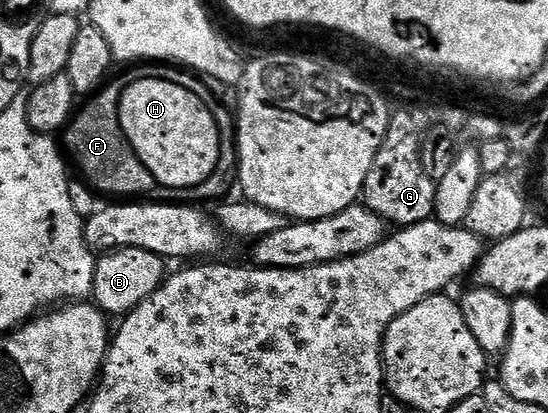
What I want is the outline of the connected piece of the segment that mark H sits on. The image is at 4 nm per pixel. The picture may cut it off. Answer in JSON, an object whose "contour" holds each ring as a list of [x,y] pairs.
{"contour":[[[143,78],[140,82],[132,81],[124,90],[121,100],[119,101],[119,115],[121,116],[121,128],[127,137],[127,143],[133,147],[136,156],[143,161],[143,169],[151,173],[152,179],[163,186],[168,186],[171,190],[191,190],[202,187],[206,178],[214,175],[215,169],[219,166],[219,125],[216,124],[215,118],[211,115],[211,110],[203,103],[200,95],[194,94],[186,85],[179,82],[170,82],[167,78]]]}

